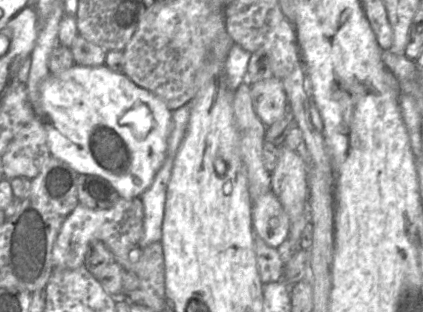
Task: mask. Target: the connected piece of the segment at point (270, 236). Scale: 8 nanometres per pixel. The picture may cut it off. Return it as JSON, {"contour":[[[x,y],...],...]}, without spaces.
{"contour":[[[272,190],[253,203],[253,229],[270,247],[280,247],[288,238],[291,220]]]}

